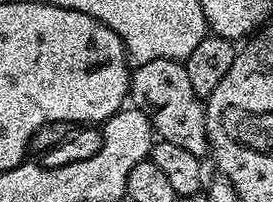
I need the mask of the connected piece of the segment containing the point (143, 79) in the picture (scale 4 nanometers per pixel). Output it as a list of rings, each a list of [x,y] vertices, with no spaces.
[[[153,59],[144,65],[135,65],[131,71],[129,101],[151,121],[152,130],[162,140],[182,147],[202,158],[208,154],[206,106],[192,91],[189,73],[183,61]]]

